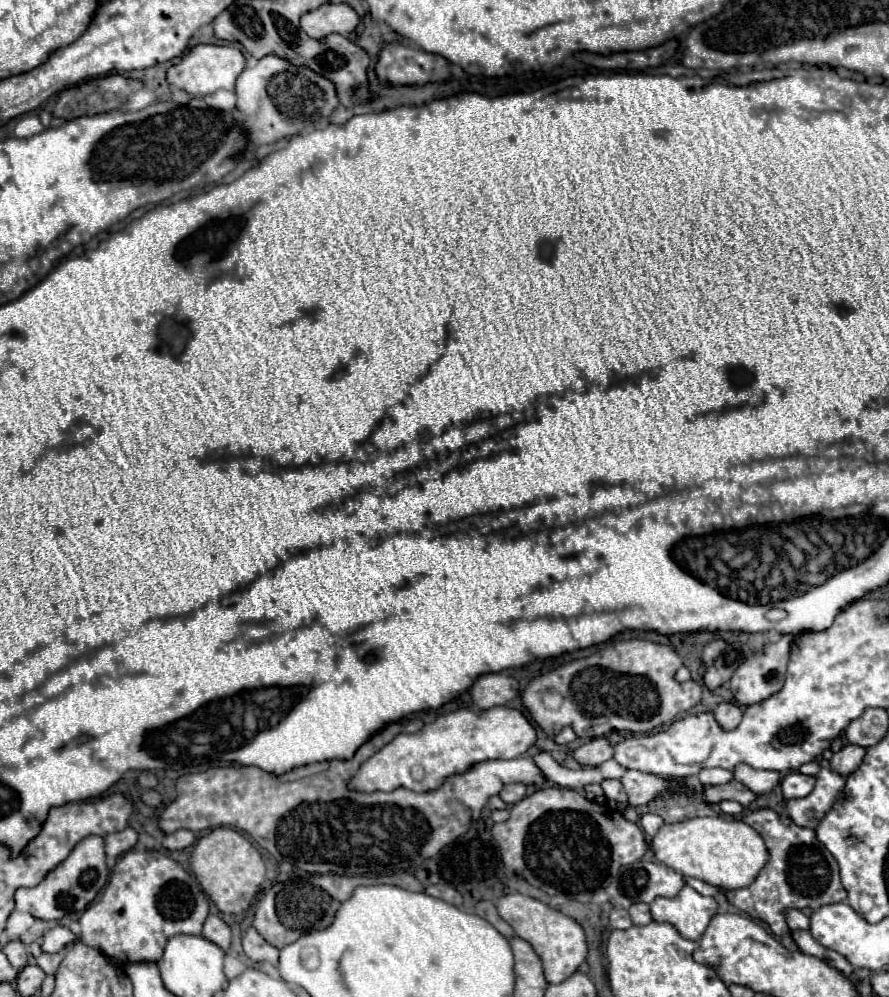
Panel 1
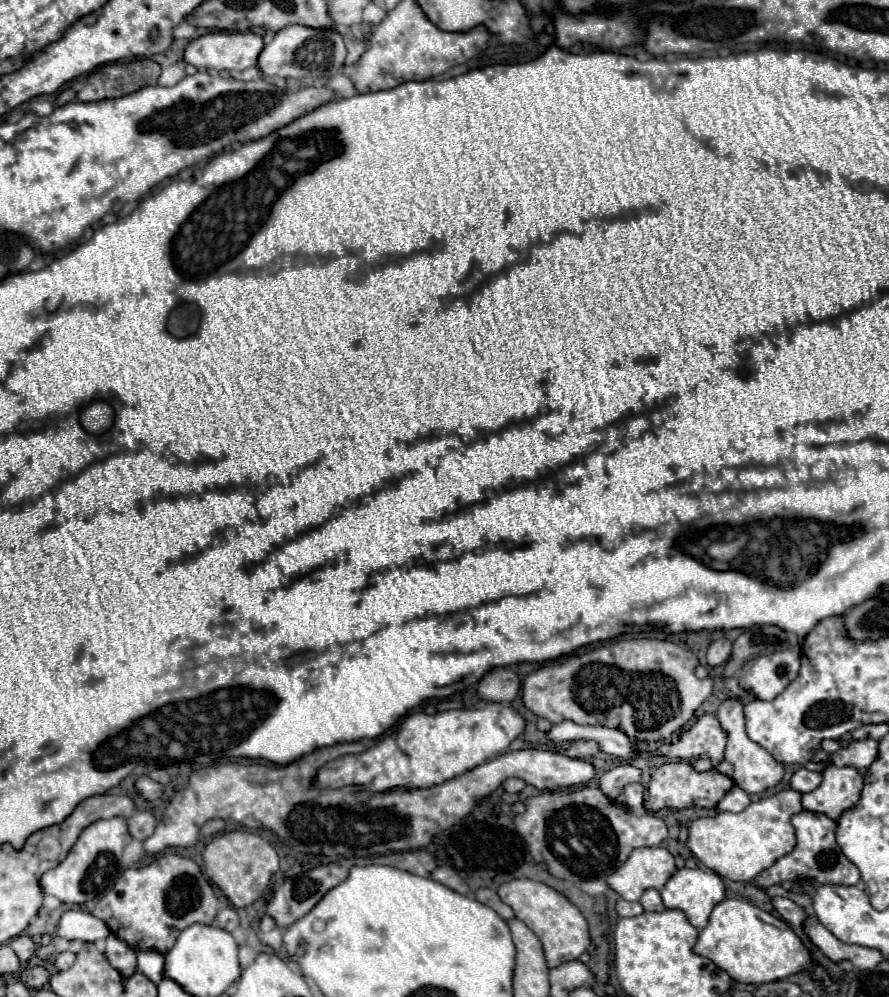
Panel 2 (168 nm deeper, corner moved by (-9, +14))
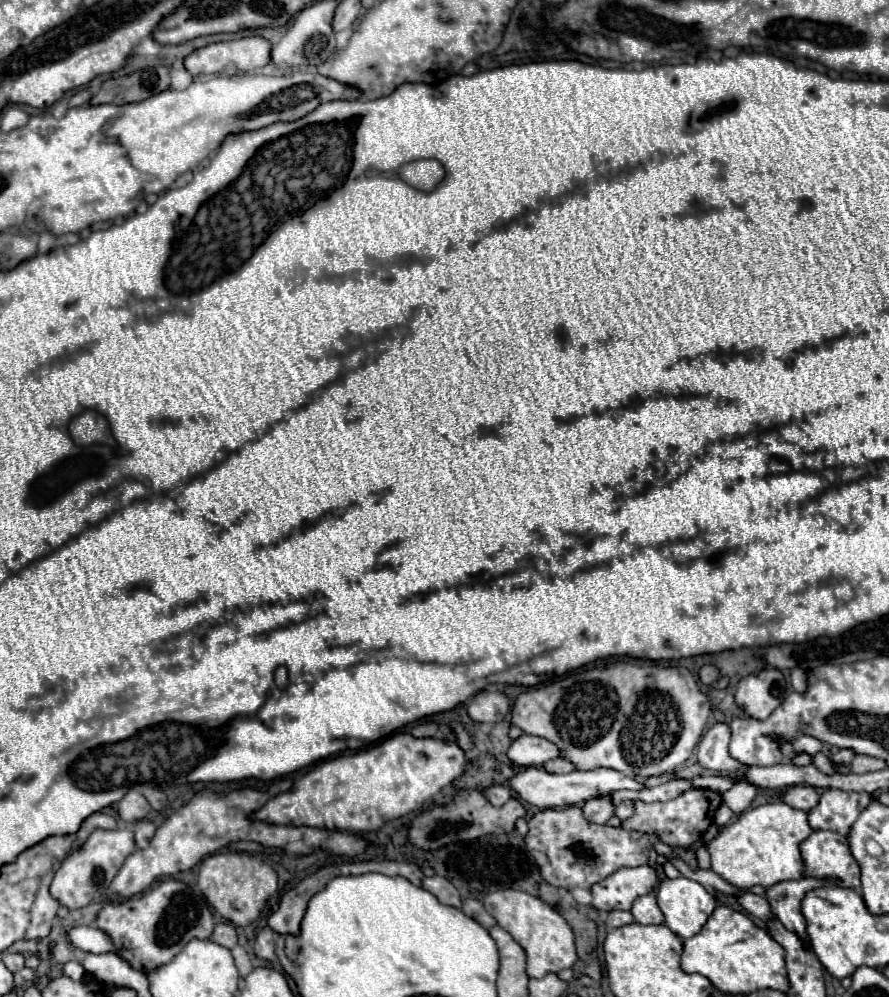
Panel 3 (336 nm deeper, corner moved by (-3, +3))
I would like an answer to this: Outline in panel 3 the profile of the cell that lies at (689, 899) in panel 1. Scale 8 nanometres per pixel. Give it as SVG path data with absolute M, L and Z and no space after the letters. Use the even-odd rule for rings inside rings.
M686 877L664 879L658 889L658 907L662 909L670 931L678 937L694 937L716 909L716 899L696 881Z

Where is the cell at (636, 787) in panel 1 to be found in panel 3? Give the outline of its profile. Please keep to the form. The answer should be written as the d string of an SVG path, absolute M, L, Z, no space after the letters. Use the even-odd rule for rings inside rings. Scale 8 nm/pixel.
M602 797L590 799L584 803L582 813L590 823L606 823L614 815L612 799L602 799Z

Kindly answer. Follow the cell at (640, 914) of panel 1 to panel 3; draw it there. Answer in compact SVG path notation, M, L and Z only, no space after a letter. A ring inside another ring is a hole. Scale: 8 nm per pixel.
M654 893L638 897L632 905L632 915L634 915L634 921L642 923L642 925L660 925L660 923L664 923L664 915L662 915L662 911L656 903Z

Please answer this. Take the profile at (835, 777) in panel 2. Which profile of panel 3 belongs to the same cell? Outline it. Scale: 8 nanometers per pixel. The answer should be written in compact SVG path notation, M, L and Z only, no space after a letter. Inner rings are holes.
M826 789L820 803L808 813L812 829L830 829L840 835L848 835L858 815L870 805L870 793Z

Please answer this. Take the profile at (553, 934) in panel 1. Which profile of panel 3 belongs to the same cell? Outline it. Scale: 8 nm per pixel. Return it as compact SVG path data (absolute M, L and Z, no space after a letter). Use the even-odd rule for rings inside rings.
M502 889L488 893L484 897L486 911L492 913L492 917L498 921L498 925L512 935L512 939L526 951L526 973L528 977L544 977L546 973L558 973L562 969L570 969L576 961L576 945L574 945L574 933L570 925L564 921L564 917L552 909L542 899L516 891L516 889Z

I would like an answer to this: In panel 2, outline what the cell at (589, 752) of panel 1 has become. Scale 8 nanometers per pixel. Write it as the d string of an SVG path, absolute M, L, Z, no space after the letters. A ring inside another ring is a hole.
M578 740L574 742L568 750L566 750L566 756L570 758L588 758L588 756L594 756L600 752L600 744L598 742L592 742L592 740Z

